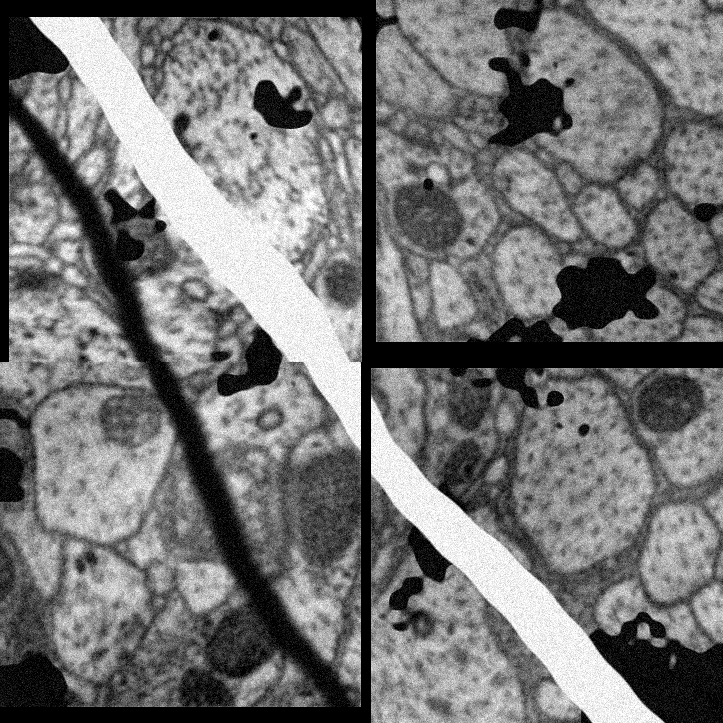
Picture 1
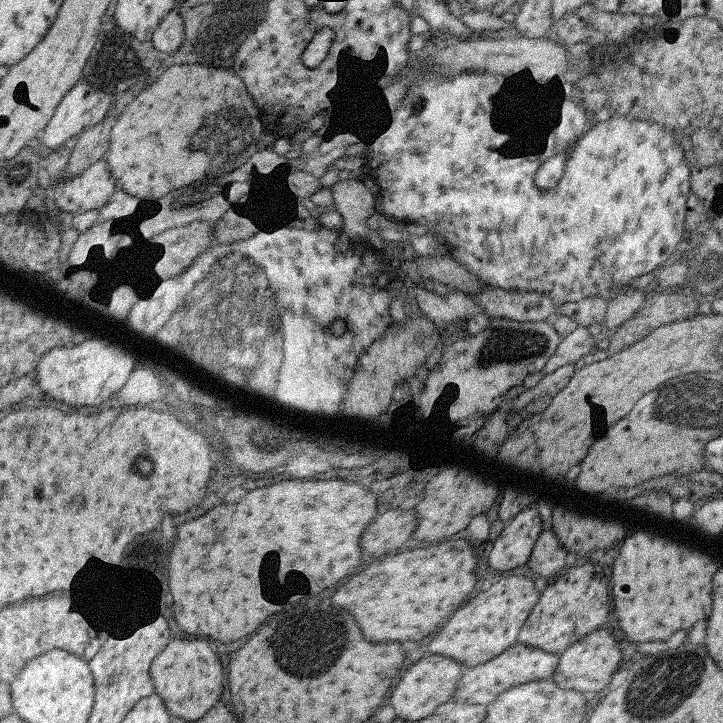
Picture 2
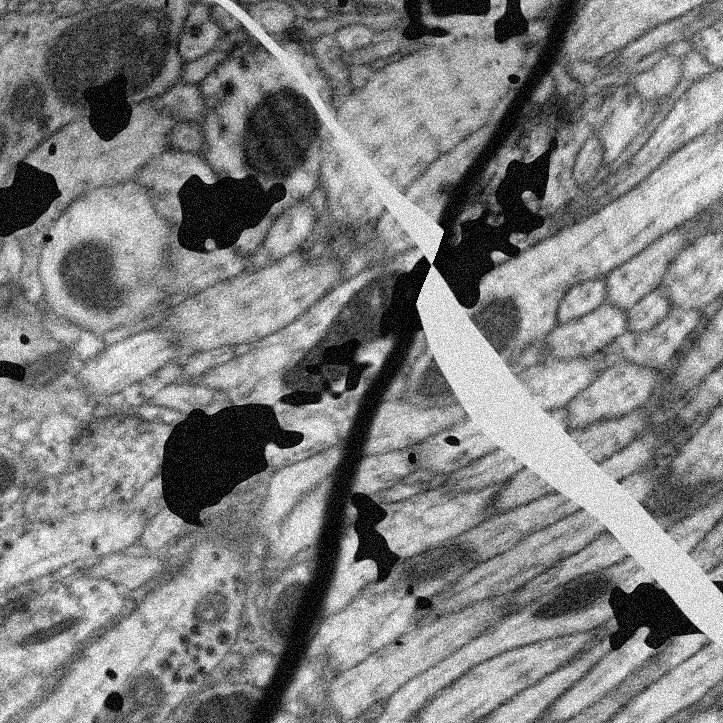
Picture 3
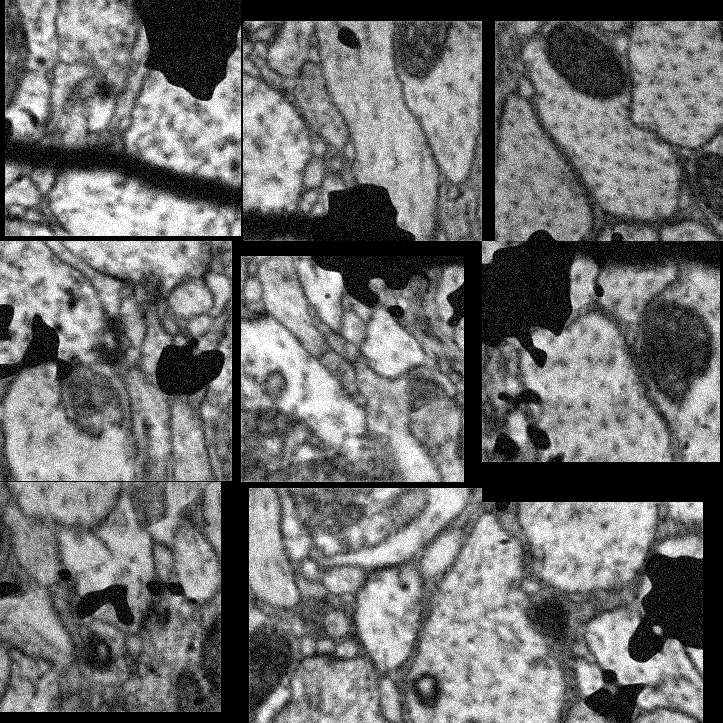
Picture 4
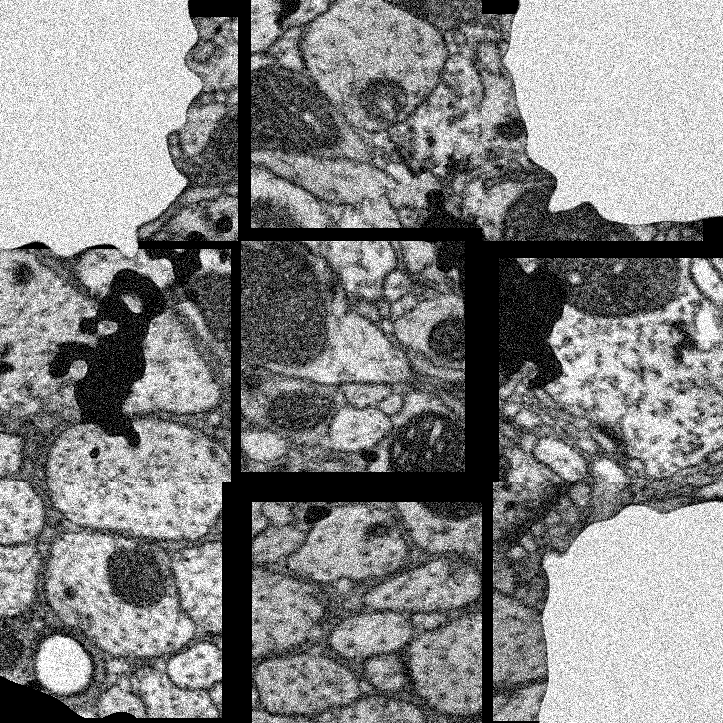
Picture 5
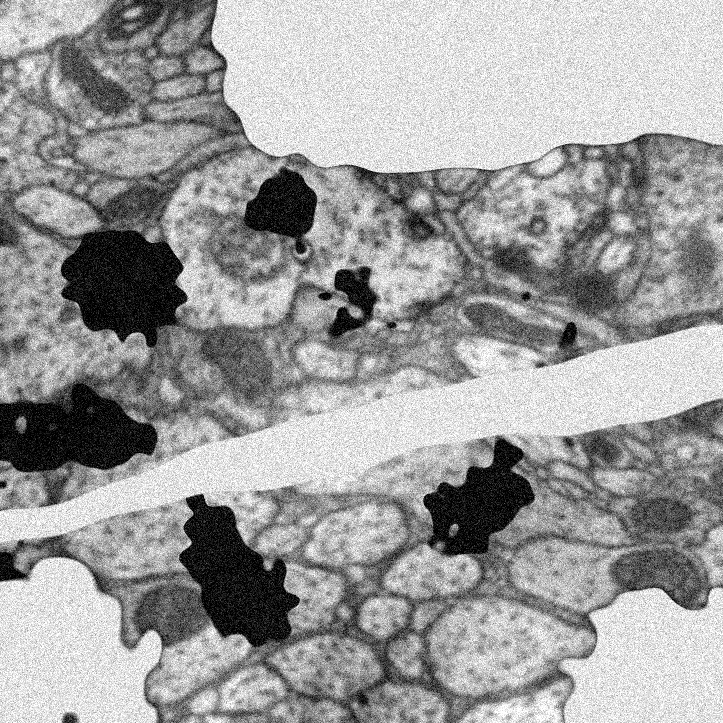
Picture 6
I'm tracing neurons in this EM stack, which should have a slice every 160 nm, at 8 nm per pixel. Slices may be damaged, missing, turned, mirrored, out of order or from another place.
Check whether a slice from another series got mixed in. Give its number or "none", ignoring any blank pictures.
3

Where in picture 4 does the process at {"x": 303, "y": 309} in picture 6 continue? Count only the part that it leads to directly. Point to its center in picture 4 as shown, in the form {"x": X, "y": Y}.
{"x": 286, "y": 300}

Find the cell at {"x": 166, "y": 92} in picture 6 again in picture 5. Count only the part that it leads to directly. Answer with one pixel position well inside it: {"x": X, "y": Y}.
{"x": 195, "y": 126}

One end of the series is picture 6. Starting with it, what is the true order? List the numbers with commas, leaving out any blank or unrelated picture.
6, 2, 4, 1, 5

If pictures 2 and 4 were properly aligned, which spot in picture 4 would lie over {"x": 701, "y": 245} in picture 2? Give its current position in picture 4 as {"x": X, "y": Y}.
{"x": 253, "y": 51}

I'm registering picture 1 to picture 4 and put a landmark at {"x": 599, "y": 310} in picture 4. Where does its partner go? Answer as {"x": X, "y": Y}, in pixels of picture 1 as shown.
{"x": 595, "y": 374}

